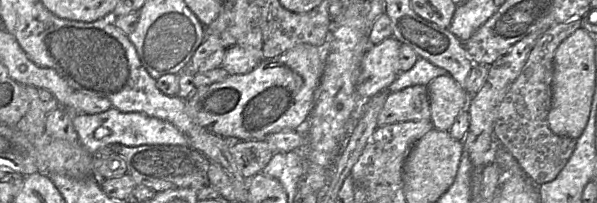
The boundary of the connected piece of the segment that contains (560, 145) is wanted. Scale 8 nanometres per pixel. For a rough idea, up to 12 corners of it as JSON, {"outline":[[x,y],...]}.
{"outline":[[581,18],[537,40],[497,107],[495,138],[532,182],[553,181],[576,139],[549,129],[554,53]]}

